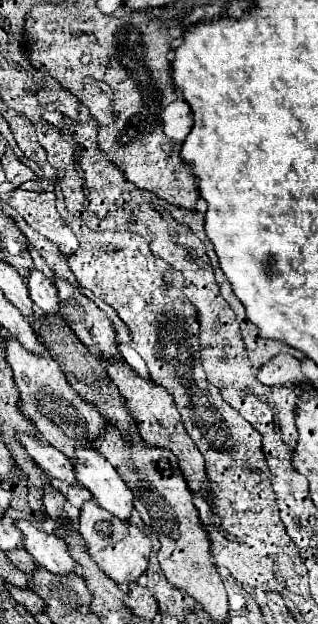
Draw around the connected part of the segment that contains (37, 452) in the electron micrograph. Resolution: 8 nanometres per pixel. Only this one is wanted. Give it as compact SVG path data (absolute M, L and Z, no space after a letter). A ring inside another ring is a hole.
M20 433L20 441L22 445L28 449L28 455L52 477L52 479L60 479L68 485L76 485L76 471L72 461L60 453L58 449L54 449L50 443L42 441L42 439L32 439L28 435Z

